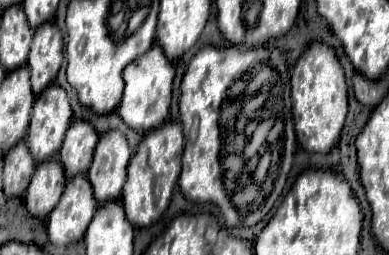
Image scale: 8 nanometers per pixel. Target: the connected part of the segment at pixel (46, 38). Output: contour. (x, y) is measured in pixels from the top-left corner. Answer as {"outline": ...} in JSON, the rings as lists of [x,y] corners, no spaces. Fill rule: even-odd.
{"outline":[[[52,21],[42,23],[34,31],[32,49],[30,49],[30,57],[28,57],[30,83],[32,83],[34,93],[40,93],[50,83],[54,83],[56,73],[62,65],[62,49],[64,49],[62,33],[58,31],[58,27]]]}

